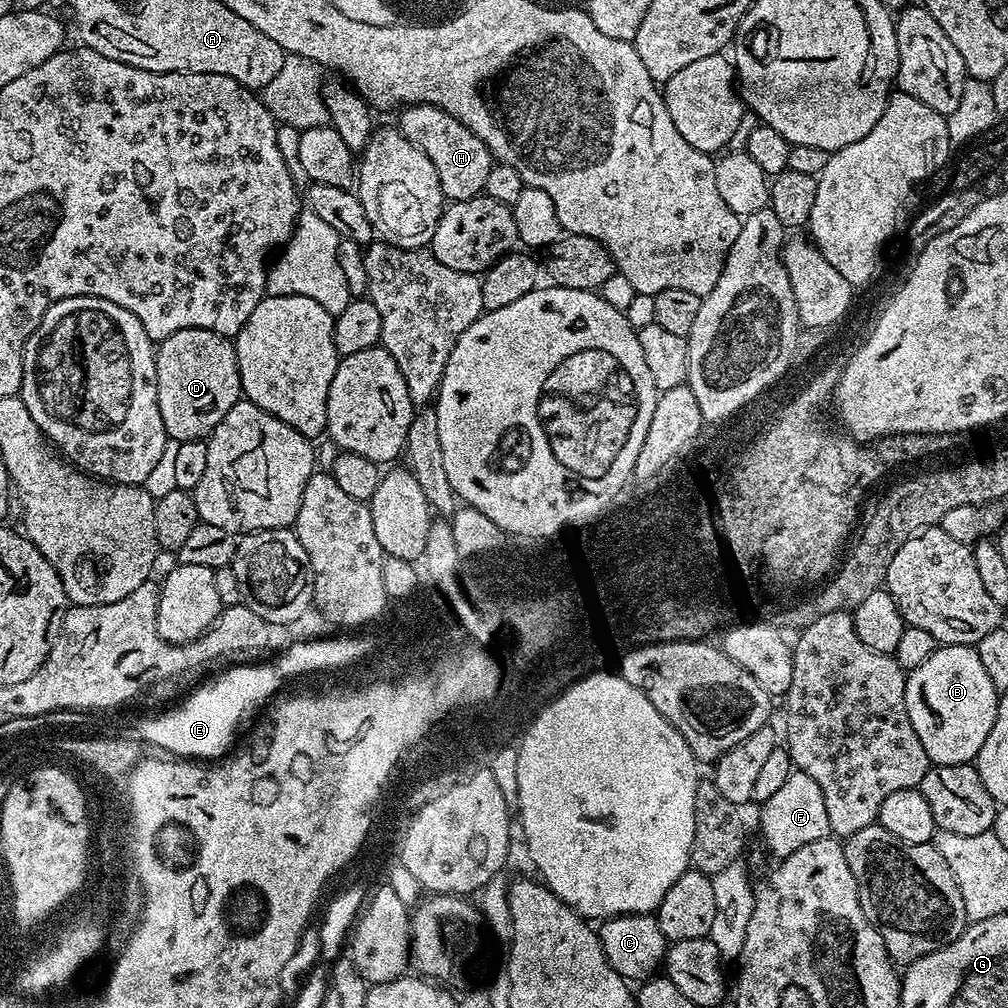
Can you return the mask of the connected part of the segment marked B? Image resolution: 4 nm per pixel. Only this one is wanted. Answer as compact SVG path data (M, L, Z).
M946 644L937 647L936 652L930 654L930 658L926 658L926 662L922 662L922 666L907 673L904 682L904 701L906 702L906 714L910 718L910 726L914 726L914 734L918 734L918 742L922 742L929 761L933 765L954 766L955 764L972 764L975 761L976 755L982 750L982 742L986 742L986 734L990 734L990 730L994 726L994 718L998 714L998 706L1000 705L1000 696L994 682L990 682L990 677L986 674L986 669L982 666L982 661L978 658L975 647L967 644Z

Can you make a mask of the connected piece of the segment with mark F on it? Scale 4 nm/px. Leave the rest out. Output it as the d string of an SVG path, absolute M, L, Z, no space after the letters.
M793 770L786 783L759 805L760 836L764 844L776 855L783 858L802 850L810 842L827 840L830 836L830 818L826 818L826 801L822 798L822 789L810 774Z

